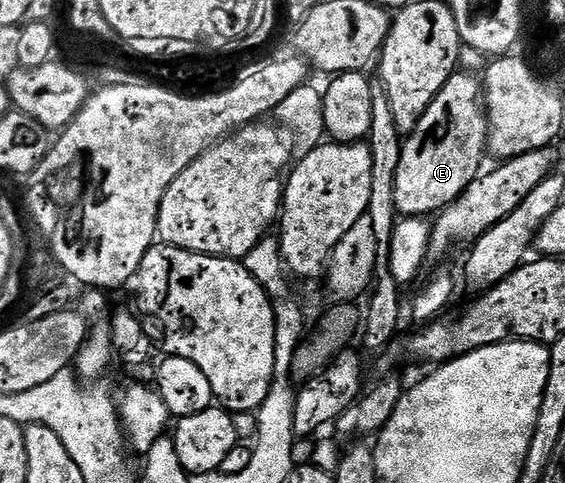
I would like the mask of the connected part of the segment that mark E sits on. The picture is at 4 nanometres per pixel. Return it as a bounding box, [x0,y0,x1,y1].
[393,70,488,217]

